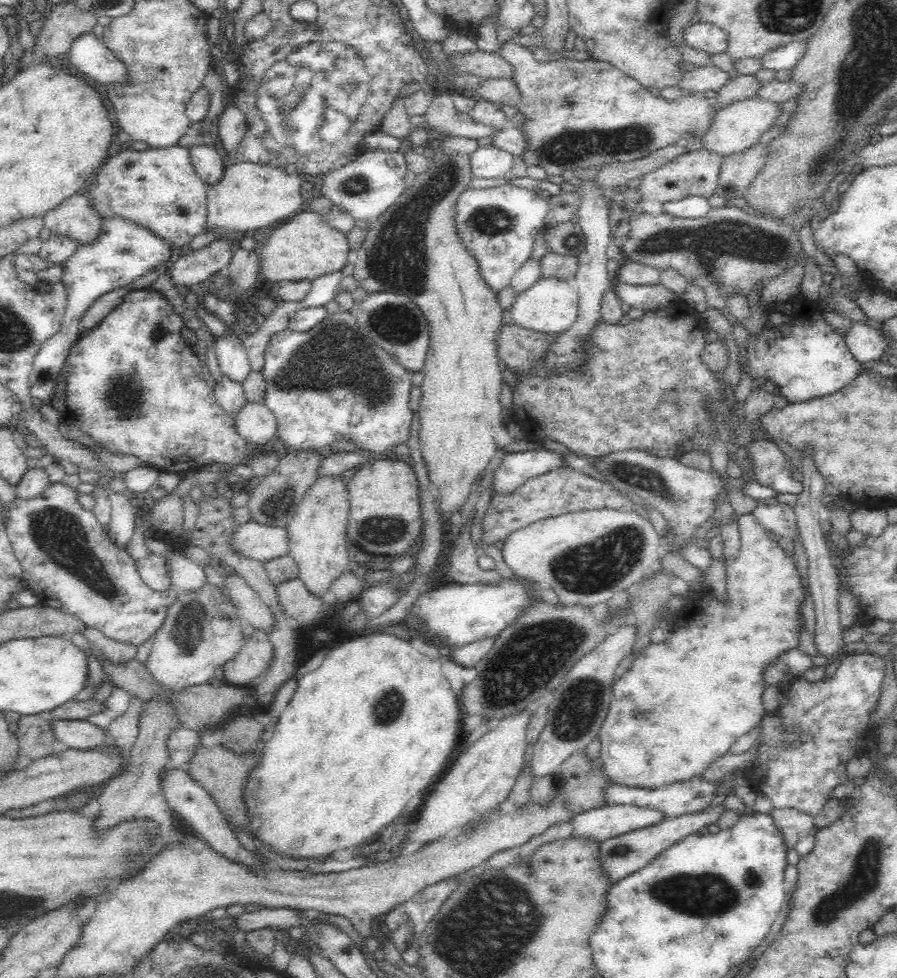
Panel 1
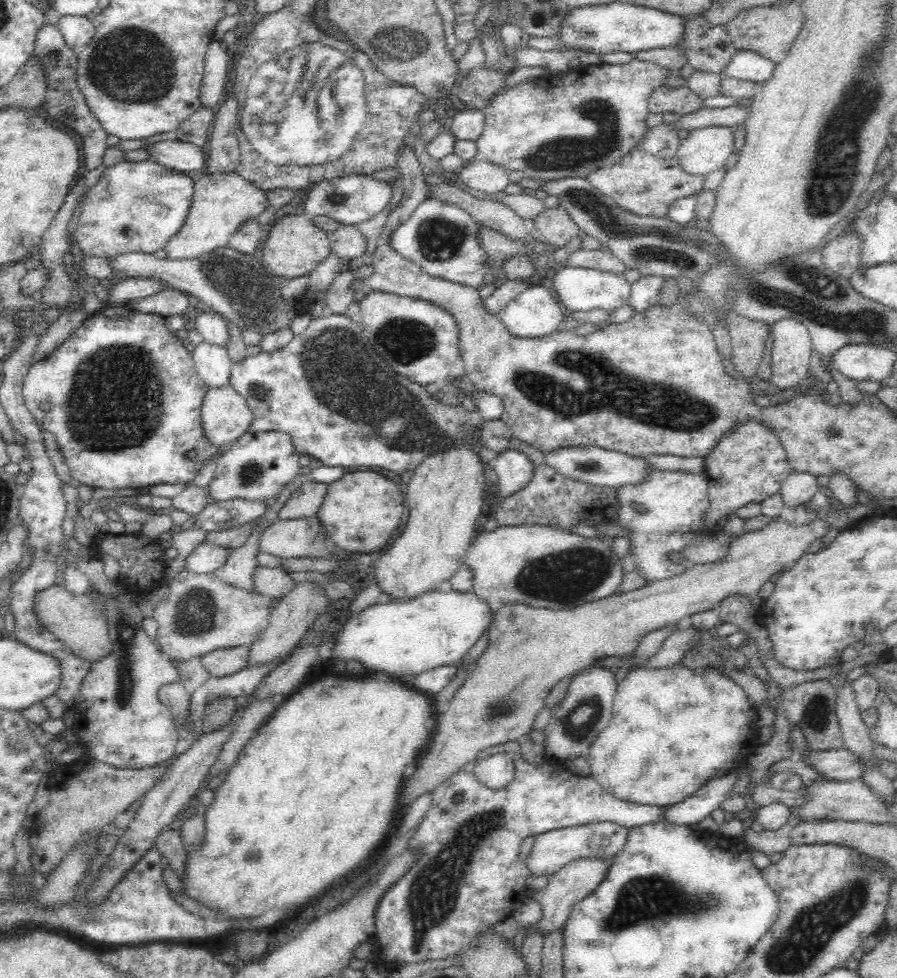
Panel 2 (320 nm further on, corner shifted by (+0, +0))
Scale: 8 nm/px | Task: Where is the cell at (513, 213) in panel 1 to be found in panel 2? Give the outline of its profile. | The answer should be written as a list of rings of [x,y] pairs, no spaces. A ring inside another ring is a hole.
[[[429,196],[389,236],[389,245],[394,252],[415,262],[430,276],[468,285],[477,290],[484,283],[496,281],[496,275],[488,267],[488,263],[483,263],[488,254],[484,252],[477,237],[480,229],[485,229],[485,226],[476,222],[462,208]]]

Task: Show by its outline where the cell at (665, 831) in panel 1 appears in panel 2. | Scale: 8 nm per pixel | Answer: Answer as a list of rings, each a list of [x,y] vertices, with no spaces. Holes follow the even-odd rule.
[[[578,858],[568,862],[554,872],[549,879],[546,888],[540,892],[537,898],[542,906],[542,917],[536,922],[536,929],[540,931],[540,935],[548,935],[557,929],[564,927],[567,919],[570,917],[573,906],[590,896],[602,879],[606,876],[607,870],[611,865],[611,858]]]

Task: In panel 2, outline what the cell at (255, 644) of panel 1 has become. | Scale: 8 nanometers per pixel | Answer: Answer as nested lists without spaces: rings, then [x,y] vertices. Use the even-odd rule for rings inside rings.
[[[236,646],[211,650],[202,655],[200,660],[202,666],[210,672],[212,677],[222,677],[244,669],[249,661],[247,660],[248,655],[248,646]]]

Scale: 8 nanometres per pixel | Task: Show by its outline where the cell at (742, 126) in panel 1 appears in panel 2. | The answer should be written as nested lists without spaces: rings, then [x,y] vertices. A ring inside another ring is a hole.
[[[708,126],[689,131],[686,138],[681,140],[676,158],[684,172],[688,174],[708,175],[722,168],[734,150],[734,128],[728,126]]]

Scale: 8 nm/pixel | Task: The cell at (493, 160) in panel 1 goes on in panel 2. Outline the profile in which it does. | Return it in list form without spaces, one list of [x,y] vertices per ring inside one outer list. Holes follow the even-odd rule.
[[[471,160],[459,171],[459,177],[469,189],[488,194],[504,191],[508,183],[508,170],[486,160]]]

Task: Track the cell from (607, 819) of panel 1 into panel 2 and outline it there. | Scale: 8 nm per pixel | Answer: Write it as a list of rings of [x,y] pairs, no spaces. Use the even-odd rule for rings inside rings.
[[[604,821],[537,834],[525,865],[534,876],[542,876],[542,874],[551,876],[568,862],[578,858],[613,858],[626,844],[629,830],[630,828],[624,828],[614,822]]]

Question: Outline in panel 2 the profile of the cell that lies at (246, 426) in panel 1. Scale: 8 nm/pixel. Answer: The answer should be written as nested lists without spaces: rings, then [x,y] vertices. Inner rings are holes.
[[[230,385],[209,387],[202,399],[202,426],[210,444],[224,449],[248,432],[252,411]]]

